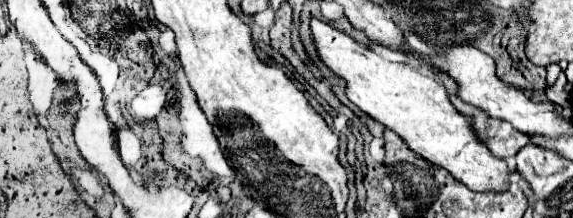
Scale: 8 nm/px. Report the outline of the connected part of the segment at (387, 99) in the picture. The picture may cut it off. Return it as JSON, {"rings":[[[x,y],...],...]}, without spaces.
{"rings":[[[312,19],[310,27],[322,61],[334,71],[338,79],[346,83],[346,95],[354,105],[358,105],[372,119],[386,125],[390,131],[398,133],[412,151],[446,169],[468,189],[478,193],[508,191],[510,179],[512,175],[518,175],[518,171],[508,167],[506,159],[490,155],[490,149],[478,139],[472,127],[472,117],[458,113],[440,81],[422,75],[408,63],[392,61],[356,43],[352,37],[320,19]]]}

